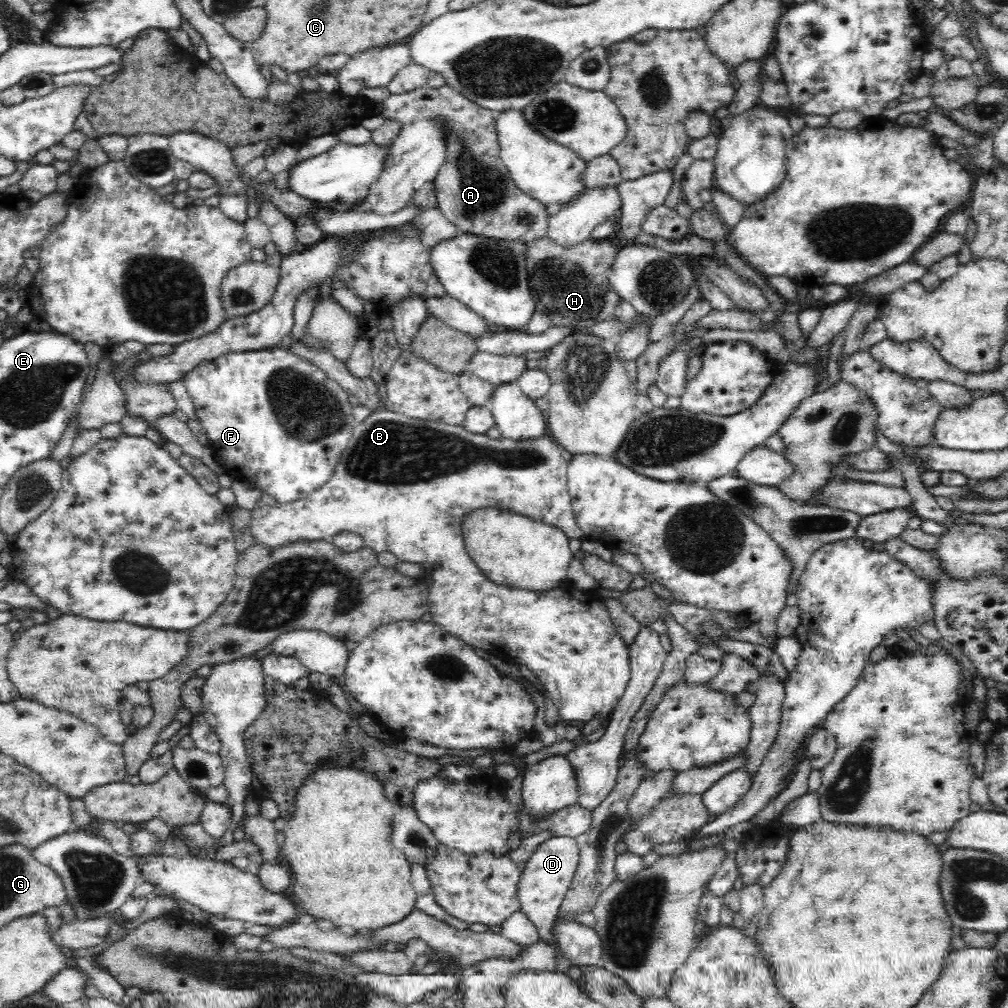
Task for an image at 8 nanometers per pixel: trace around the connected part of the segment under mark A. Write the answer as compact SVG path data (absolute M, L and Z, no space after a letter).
M424 85L410 92L391 94L381 102L378 112L384 120L395 120L404 126L410 119L424 118L436 121L444 127L444 145L446 145L446 159L435 176L434 193L436 193L436 206L442 214L456 227L459 233L471 232L488 238L498 240L519 240L526 242L530 238L542 238L546 234L548 216L545 204L522 192L512 180L509 172L500 159L498 139L495 127L494 112L466 99L462 93L448 85Z

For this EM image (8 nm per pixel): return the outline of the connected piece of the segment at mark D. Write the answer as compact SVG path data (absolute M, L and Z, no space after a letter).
M551 836L536 848L528 862L522 868L516 888L516 897L520 909L532 922L538 931L539 940L552 942L552 927L556 924L556 916L565 900L564 896L571 886L577 865L579 864L579 849L572 837Z

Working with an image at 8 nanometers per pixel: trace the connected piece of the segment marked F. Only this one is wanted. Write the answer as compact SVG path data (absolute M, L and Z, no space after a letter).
M277 345L258 351L224 353L218 359L204 362L198 368L194 368L192 372L188 372L182 381L188 390L192 403L194 403L196 419L200 422L204 433L208 437L210 447L215 452L216 458L221 462L223 468L226 468L226 470L236 470L240 479L255 482L264 493L273 496L278 503L290 504L296 502L296 500L302 500L302 498L306 498L317 488L326 484L335 471L340 455L344 452L350 438L353 436L356 423L352 413L353 407L348 401L349 394L338 383L326 376L316 365L303 360L282 346Z

